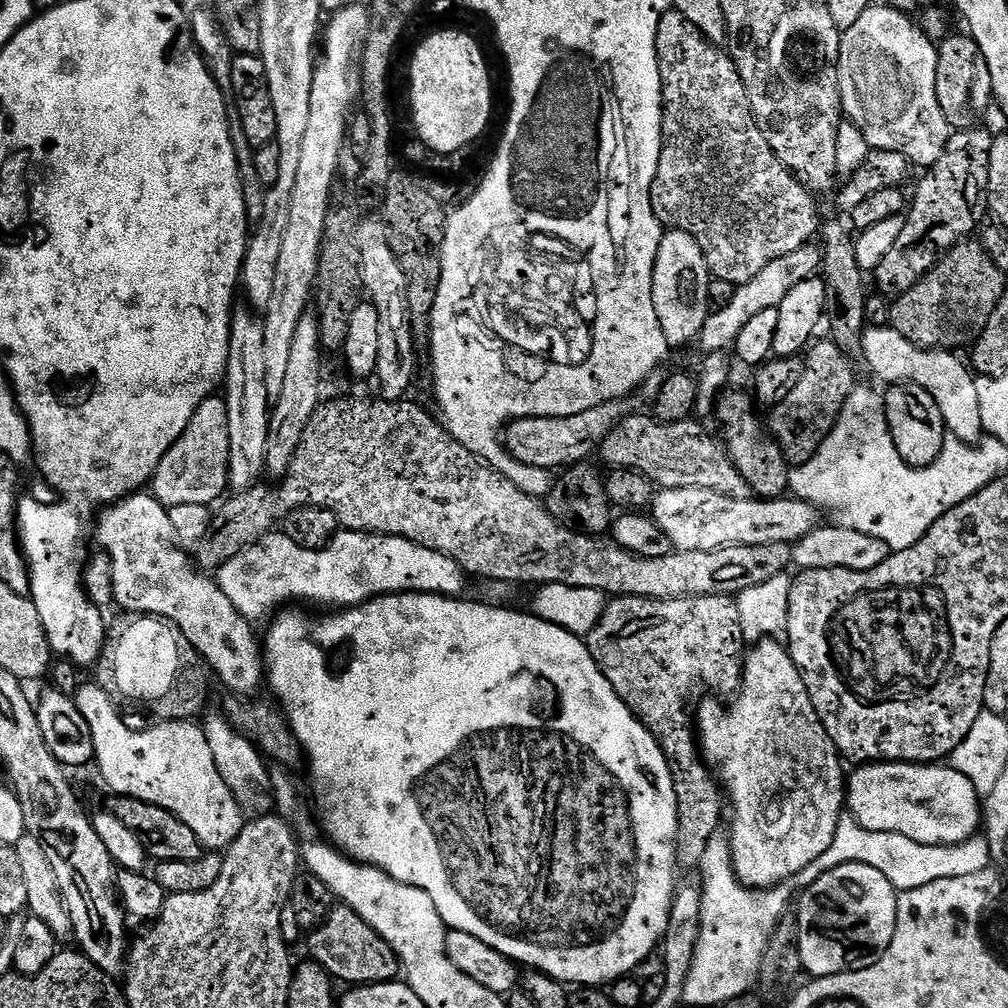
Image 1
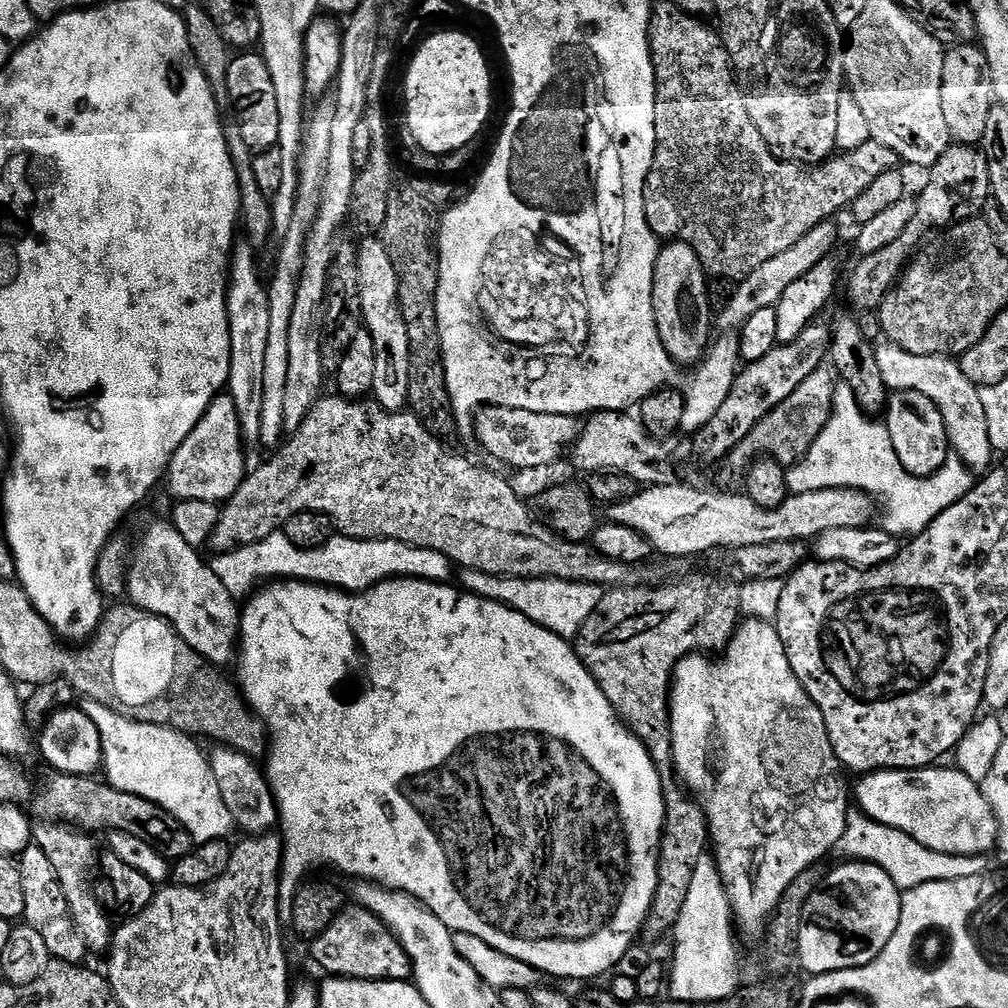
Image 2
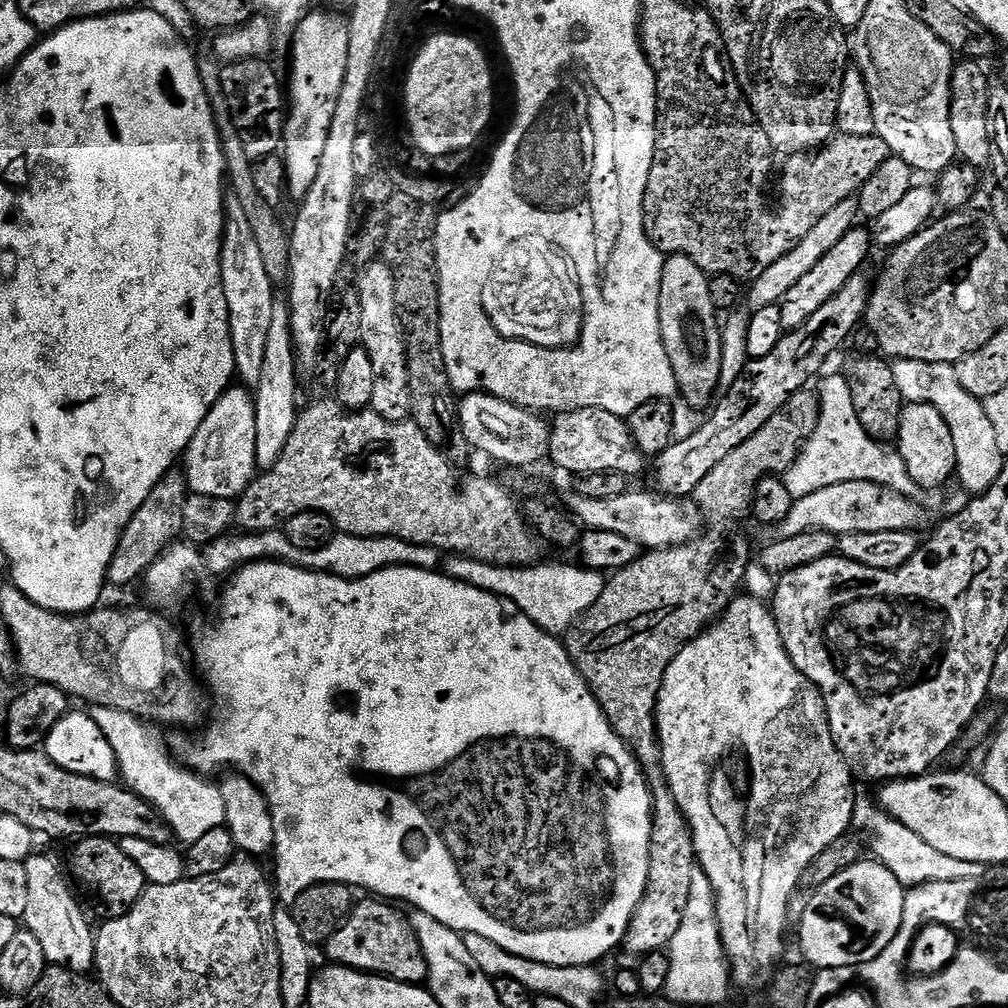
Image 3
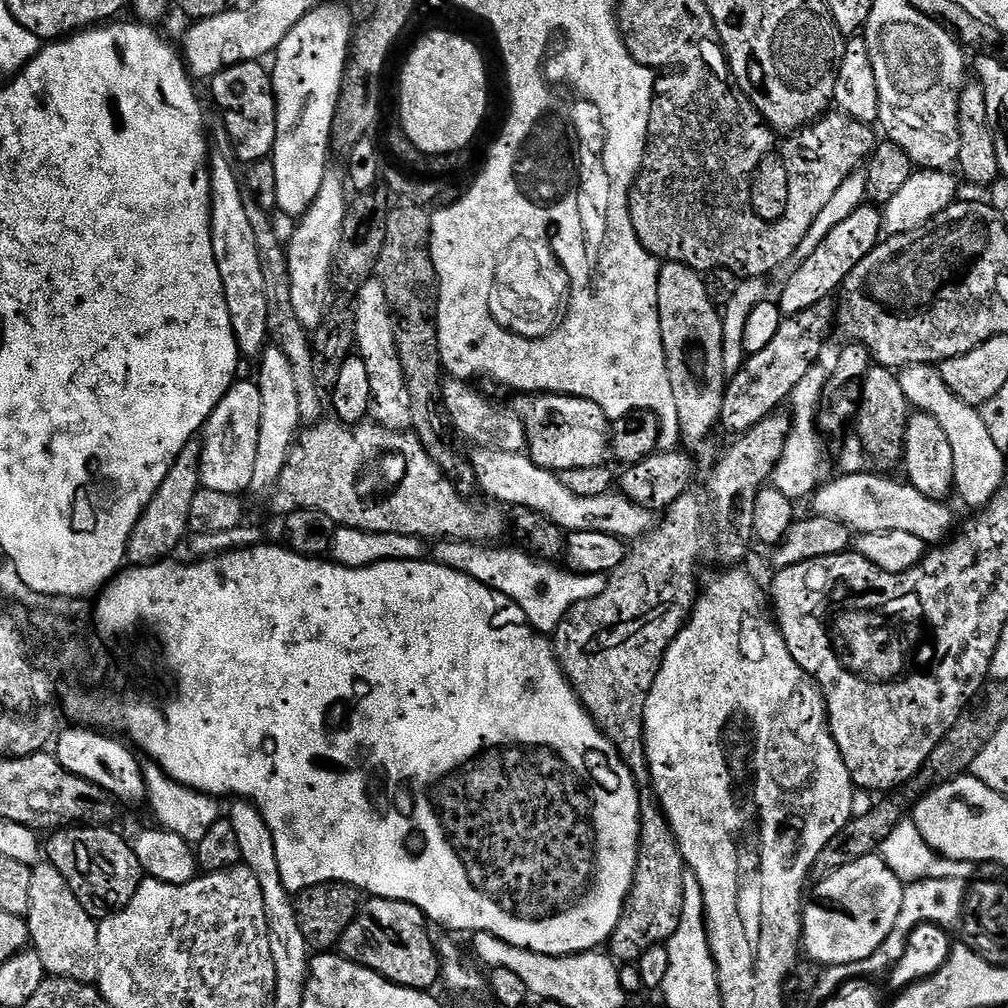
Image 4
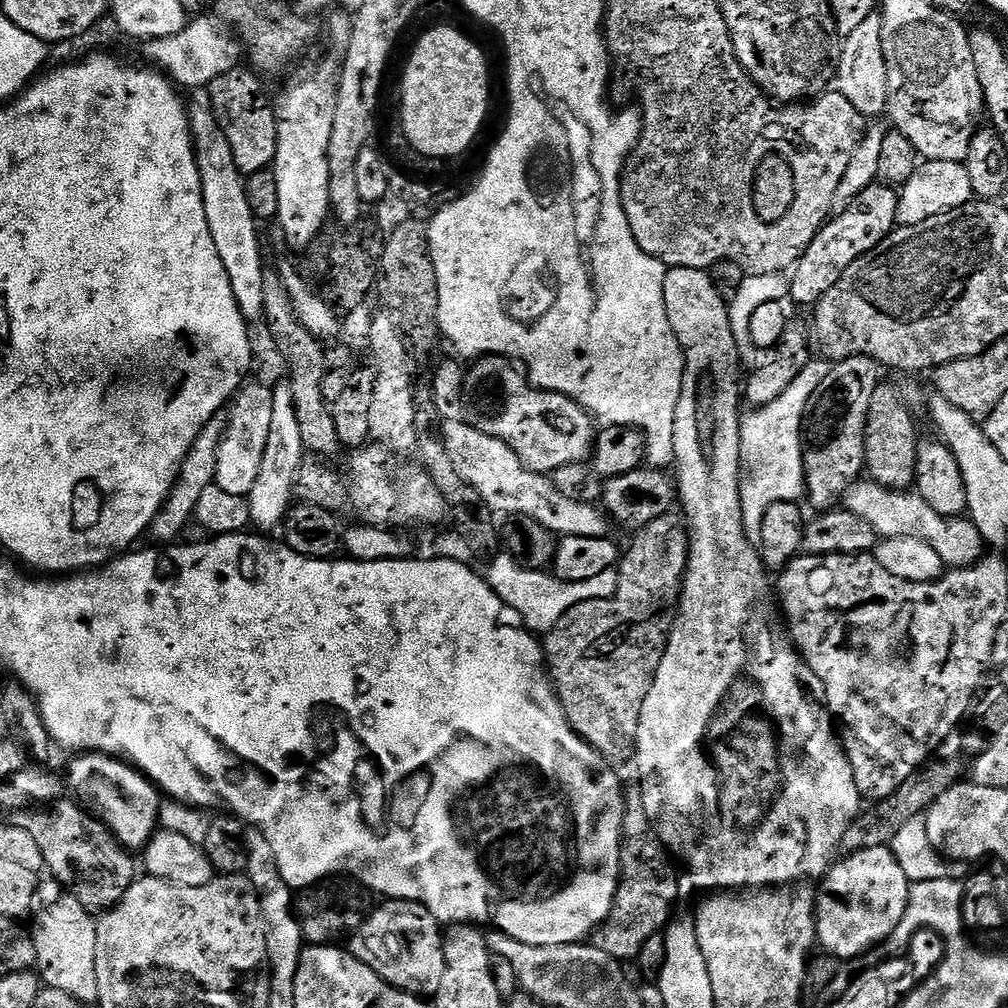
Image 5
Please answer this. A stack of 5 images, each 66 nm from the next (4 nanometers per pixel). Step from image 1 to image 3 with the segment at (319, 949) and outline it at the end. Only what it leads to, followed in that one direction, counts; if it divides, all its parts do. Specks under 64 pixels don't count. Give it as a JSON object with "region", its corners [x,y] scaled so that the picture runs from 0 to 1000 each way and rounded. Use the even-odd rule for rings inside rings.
{"region":[[[361,891],[350,900],[341,918],[332,925],[319,944],[326,948],[330,957],[350,960],[356,964],[368,964],[371,968],[381,968],[400,976],[420,977],[425,970],[425,956],[417,941],[406,914],[392,905],[388,896],[377,891]]]}

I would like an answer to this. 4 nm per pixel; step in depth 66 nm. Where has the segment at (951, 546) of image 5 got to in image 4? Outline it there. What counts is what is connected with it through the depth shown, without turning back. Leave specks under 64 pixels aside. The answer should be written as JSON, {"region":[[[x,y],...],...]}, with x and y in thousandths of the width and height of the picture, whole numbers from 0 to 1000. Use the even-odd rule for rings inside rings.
{"region":[[[864,467],[833,470],[830,476],[825,476],[822,480],[814,479],[805,493],[805,507],[809,511],[835,518],[849,530],[896,526],[898,530],[915,534],[918,542],[932,542],[945,531],[944,523],[947,522],[948,516],[939,504],[939,499],[919,494],[919,490],[911,490],[911,486],[907,486],[903,479],[892,480],[881,473],[884,471]]]}

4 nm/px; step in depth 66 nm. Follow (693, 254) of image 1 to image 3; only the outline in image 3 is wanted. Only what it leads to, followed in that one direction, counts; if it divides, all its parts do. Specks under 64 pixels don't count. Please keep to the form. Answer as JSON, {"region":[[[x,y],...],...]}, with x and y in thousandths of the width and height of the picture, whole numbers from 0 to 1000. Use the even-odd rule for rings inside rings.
{"region":[[[663,254],[655,277],[655,330],[675,384],[675,393],[684,402],[698,401],[715,384],[713,367],[716,363],[715,318],[704,300],[703,275],[685,256]]]}

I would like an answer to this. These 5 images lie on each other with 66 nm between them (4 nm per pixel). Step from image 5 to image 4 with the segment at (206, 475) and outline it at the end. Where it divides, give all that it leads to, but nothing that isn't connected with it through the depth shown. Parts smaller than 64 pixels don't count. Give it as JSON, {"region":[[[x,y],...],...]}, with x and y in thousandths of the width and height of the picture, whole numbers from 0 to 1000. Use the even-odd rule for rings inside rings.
{"region":[[[197,436],[185,438],[181,450],[169,461],[169,470],[161,474],[161,482],[149,494],[137,522],[127,535],[126,559],[131,562],[153,560],[172,551],[175,543],[184,539],[188,528],[188,501],[192,499],[192,490],[200,483],[198,478],[198,441]]]}

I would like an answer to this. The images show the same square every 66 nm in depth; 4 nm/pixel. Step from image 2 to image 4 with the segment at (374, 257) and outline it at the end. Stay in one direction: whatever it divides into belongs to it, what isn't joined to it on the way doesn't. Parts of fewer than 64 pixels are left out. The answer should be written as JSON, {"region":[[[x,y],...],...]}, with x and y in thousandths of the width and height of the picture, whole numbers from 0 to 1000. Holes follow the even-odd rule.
{"region":[[[366,276],[352,287],[353,323],[352,348],[363,359],[363,368],[367,370],[367,387],[369,388],[368,416],[380,425],[394,427],[408,426],[407,391],[403,387],[403,375],[399,371],[399,359],[393,346],[393,327],[389,309],[383,296],[383,284],[375,276]]]}

